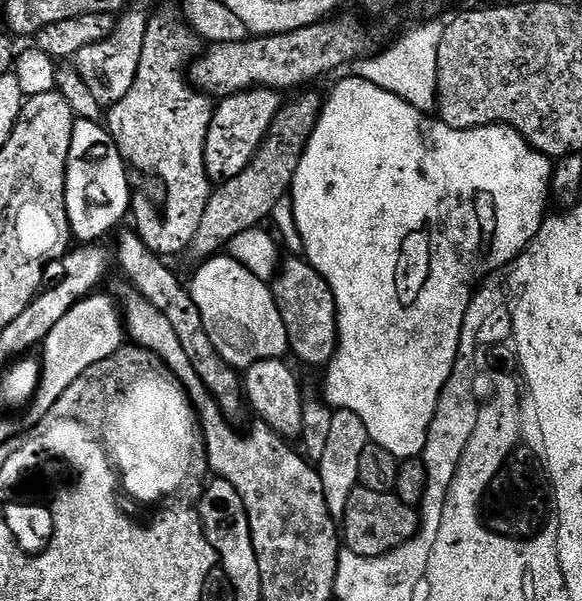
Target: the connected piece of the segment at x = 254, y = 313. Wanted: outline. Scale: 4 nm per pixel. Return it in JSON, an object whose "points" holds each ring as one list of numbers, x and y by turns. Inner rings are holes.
{"points":[[214,255,192,274,192,281,199,281,199,299,209,307,209,315,217,317,217,325,223,333,221,337,231,337,231,347,235,357,243,349,247,357,247,367,257,361,280,358,288,348,285,330,281,328,281,316,273,302,273,290,266,282,255,279,253,275,233,257],[215,301,215,303,213,303],[282,352,282,353,281,353]]}

